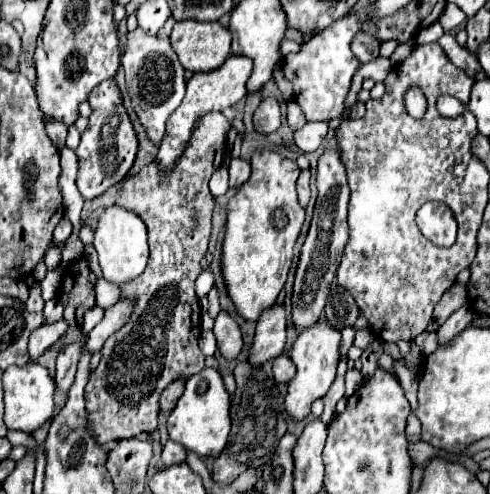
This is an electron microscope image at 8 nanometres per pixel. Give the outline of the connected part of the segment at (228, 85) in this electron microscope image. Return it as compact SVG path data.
M231 55L221 67L207 71L207 73L195 73L189 81L187 81L187 93L181 101L181 105L169 115L167 119L167 131L165 137L161 141L159 147L159 155L157 161L161 163L161 167L173 167L173 163L181 157L197 121L209 113L209 111L223 111L225 107L231 107L235 103L239 103L245 95L247 95L247 79L251 75L253 69L253 61L249 57L241 57L241 55Z

